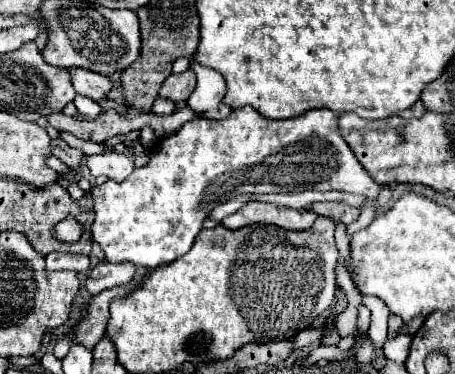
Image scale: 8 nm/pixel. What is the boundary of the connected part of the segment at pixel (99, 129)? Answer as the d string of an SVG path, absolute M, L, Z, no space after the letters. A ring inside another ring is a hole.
M115 110L101 112L93 120L77 118L77 116L65 116L63 112L55 112L55 114L49 116L49 124L55 130L63 130L63 132L69 132L77 138L91 140L91 142L101 142L101 144L107 142L109 138L117 136L117 134L127 134L127 132L135 130L133 122L123 118Z

